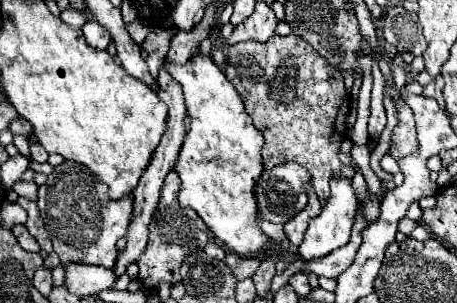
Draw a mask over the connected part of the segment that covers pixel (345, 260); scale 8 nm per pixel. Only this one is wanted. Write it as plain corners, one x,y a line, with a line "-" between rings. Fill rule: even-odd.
359,206
357,208
357,216
355,216
355,224
353,224
351,240
343,248
327,254
323,258
305,262
307,270
315,272
317,276
337,278
343,270
347,270
351,266
351,262
353,262
353,258
355,258
355,254
357,254
357,250
361,246
361,232
365,230
365,226
367,226
367,220
365,220
365,214
363,214
363,206

